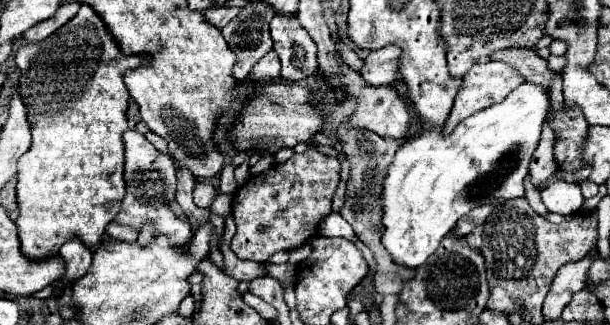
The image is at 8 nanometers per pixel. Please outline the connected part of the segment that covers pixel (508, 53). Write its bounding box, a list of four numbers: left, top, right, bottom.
[490,48,552,88]

